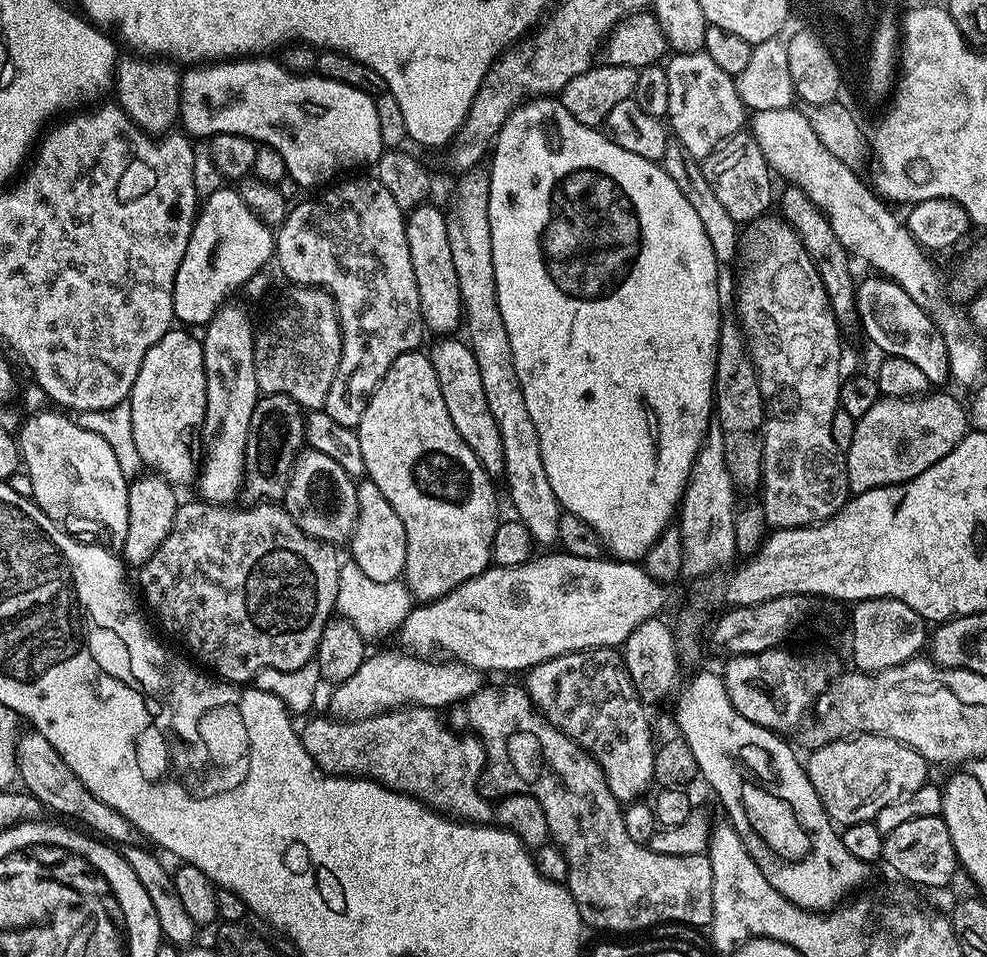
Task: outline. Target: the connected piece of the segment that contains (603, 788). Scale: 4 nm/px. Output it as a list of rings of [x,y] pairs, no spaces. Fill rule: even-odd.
[[[512,684],[505,688],[481,687],[480,691],[468,697],[463,708],[464,716],[472,727],[469,729],[480,737],[488,752],[482,777],[483,791],[492,798],[503,798],[514,792],[538,798],[542,810],[546,810],[549,837],[566,854],[566,887],[578,906],[581,921],[587,927],[589,924],[592,928],[605,928],[608,932],[636,932],[663,920],[677,920],[680,924],[693,924],[704,929],[711,925],[714,878],[707,855],[658,854],[651,847],[636,844],[634,838],[626,834],[624,808],[621,801],[612,796],[602,766],[591,753],[548,723],[523,687],[515,688]]]

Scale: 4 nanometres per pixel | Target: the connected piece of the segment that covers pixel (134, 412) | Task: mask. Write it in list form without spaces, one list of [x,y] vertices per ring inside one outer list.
[[[169,330],[161,340],[154,342],[142,358],[138,378],[134,378],[132,395],[127,401],[130,404],[131,421],[133,422],[134,443],[141,462],[159,476],[165,476],[174,486],[188,484],[197,479],[202,463],[202,429],[206,414],[206,370],[204,369],[204,346],[199,339],[191,336],[191,331]]]

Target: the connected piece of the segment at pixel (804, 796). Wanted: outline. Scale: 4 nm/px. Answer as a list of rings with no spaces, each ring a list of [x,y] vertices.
[[[719,671],[698,673],[696,681],[677,694],[676,724],[680,727],[679,735],[694,754],[697,773],[712,787],[713,794],[728,811],[727,819],[742,838],[746,850],[762,870],[766,882],[770,882],[778,894],[809,912],[825,913],[860,890],[855,888],[863,886],[870,872],[869,865],[854,858],[854,854],[842,846],[837,825],[815,792],[801,758],[796,757],[795,750],[784,741],[787,739],[781,733],[758,726],[734,710]]]

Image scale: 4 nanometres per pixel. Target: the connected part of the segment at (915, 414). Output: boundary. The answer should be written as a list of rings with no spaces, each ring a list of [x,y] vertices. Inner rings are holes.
[[[936,390],[919,398],[881,398],[857,419],[854,442],[850,442],[846,449],[849,493],[904,484],[907,480],[918,478],[918,474],[930,470],[934,462],[946,458],[946,454],[950,454],[950,450],[954,450],[954,446],[962,442],[962,438],[970,431],[969,409],[965,405],[963,408],[954,397],[947,396],[942,391],[944,390]]]

